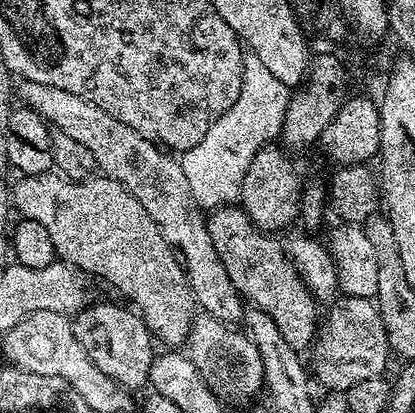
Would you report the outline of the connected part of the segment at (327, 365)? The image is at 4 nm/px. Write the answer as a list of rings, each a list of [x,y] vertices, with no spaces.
[[[360,296],[338,297],[329,304],[328,310],[325,312],[324,322],[320,327],[320,334],[316,339],[316,348],[318,352],[314,355],[314,367],[312,363],[312,371],[318,379],[323,383],[325,390],[330,393],[345,393],[352,385],[357,385],[359,381],[368,381],[368,377],[376,377],[385,372],[386,358],[391,358],[390,342],[386,336],[384,329],[384,321],[378,312],[378,304],[373,298],[365,299]]]

